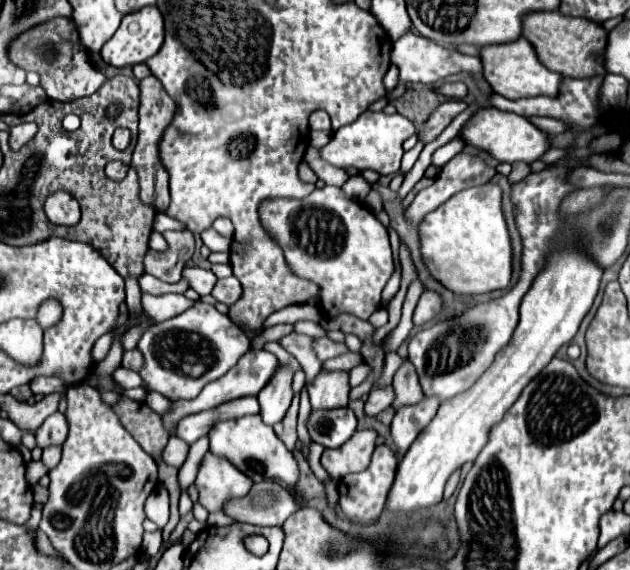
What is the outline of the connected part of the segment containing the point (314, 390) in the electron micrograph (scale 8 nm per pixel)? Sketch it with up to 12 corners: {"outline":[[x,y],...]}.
{"outline":[[320,371],[308,385],[312,409],[348,405],[348,373]]}

